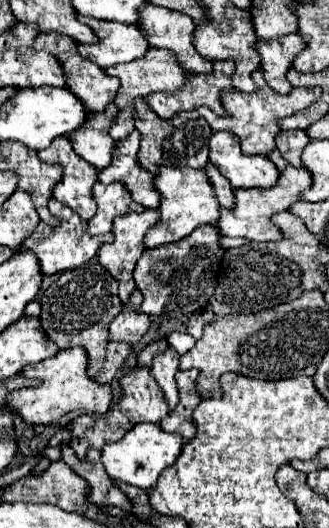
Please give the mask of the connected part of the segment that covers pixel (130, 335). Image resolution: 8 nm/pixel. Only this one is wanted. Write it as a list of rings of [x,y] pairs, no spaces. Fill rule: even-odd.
[[[134,291],[130,295],[130,301],[122,307],[122,311],[110,323],[110,341],[122,341],[122,343],[134,345],[142,339],[142,335],[150,327],[150,319],[148,315],[142,315],[136,311],[140,301],[142,301],[142,293]]]

